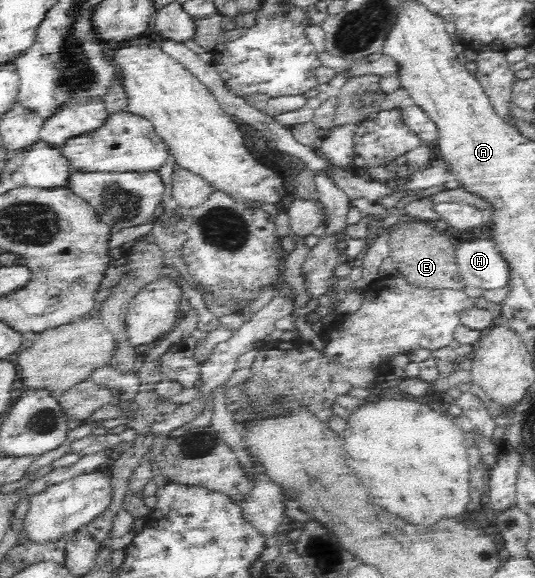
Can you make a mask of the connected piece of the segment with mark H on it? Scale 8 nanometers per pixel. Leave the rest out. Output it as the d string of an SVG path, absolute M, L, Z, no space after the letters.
M492 235L460 242L455 259L460 276L470 286L493 291L509 284L509 260L502 256Z

